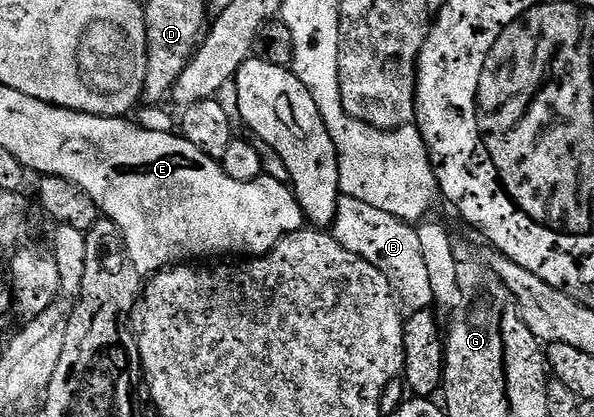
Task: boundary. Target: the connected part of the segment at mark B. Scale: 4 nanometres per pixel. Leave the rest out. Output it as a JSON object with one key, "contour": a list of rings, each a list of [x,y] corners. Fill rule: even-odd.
{"contour":[[[342,196],[338,200],[332,233],[336,241],[348,248],[348,252],[356,252],[364,260],[368,260],[368,264],[380,268],[380,272],[388,276],[401,309],[406,314],[415,314],[434,306],[428,267],[420,252],[420,236],[411,223],[401,222],[396,216],[374,208],[364,200]]]}

